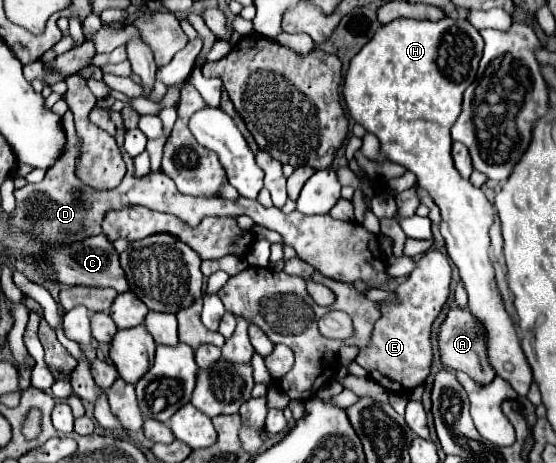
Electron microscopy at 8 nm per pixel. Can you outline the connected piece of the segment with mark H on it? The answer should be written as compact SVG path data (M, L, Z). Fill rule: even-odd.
M442 18L438 22L420 22L420 20L394 20L390 24L384 24L376 30L372 40L350 60L350 68L344 78L344 100L352 114L352 118L362 124L368 132L380 138L380 152L396 164L402 164L406 170L414 172L418 178L418 186L424 188L436 206L442 212L440 232L446 240L446 250L452 262L460 270L460 278L464 282L464 288L468 292L468 308L472 316L484 326L486 330L486 354L488 362L494 368L496 376L504 378L518 396L526 396L528 388L532 384L532 370L526 362L526 356L520 348L514 322L508 316L504 308L502 294L498 292L496 280L494 280L494 266L490 260L490 236L488 230L494 224L496 208L486 198L486 194L472 186L470 180L464 180L454 162L452 162L452 138L450 128L460 116L462 110L462 94L476 78L478 62L482 58L482 36L468 20L454 20L454 18Z

